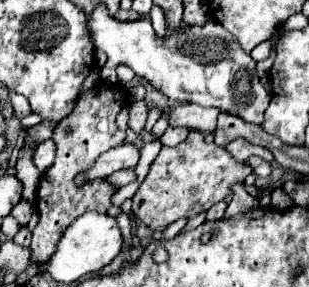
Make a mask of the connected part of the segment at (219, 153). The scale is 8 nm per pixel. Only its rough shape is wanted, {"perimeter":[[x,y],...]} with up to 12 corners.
{"perimeter":[[203,132],[163,146],[133,196],[151,230],[225,200],[251,168]]}

